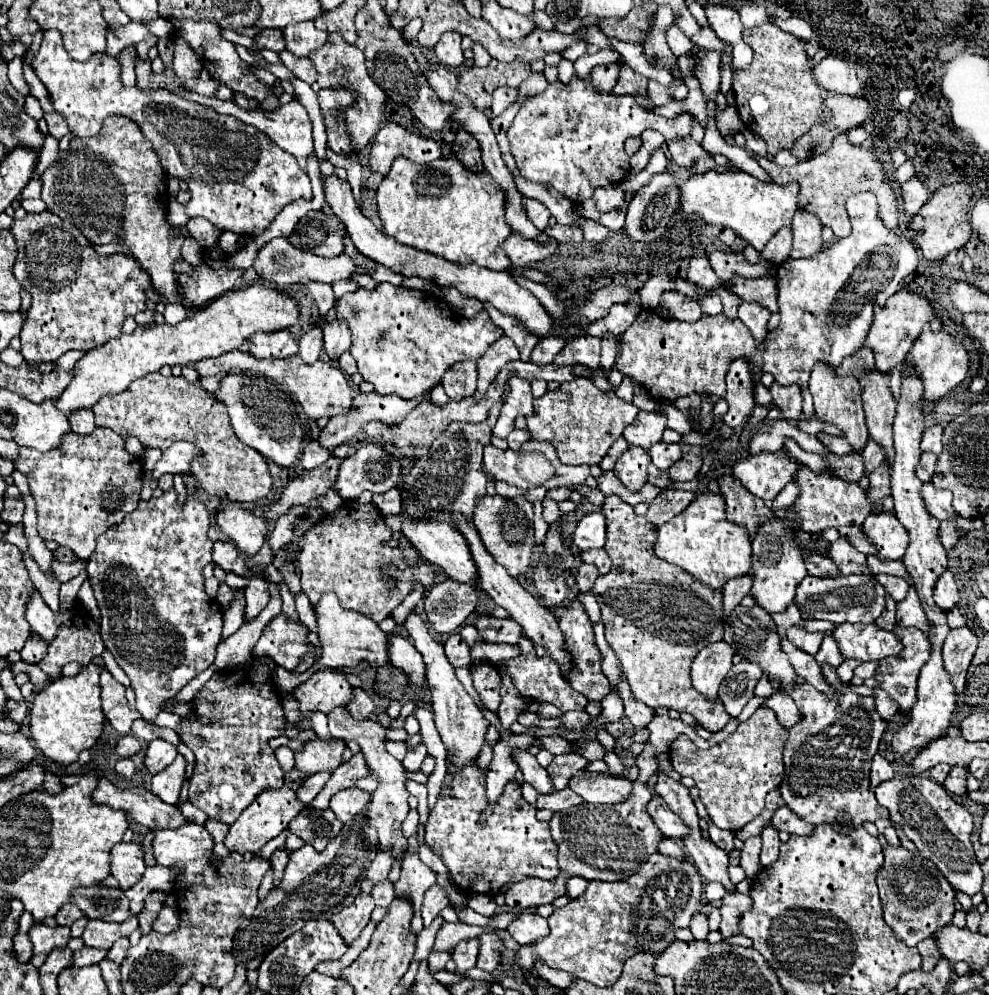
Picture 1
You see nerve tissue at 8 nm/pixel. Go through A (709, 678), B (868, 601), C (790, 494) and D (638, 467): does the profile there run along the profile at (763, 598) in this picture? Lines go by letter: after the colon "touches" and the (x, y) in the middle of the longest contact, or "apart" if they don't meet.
A: apart
B: touches (797, 586)
C: touches (781, 511)
D: apart

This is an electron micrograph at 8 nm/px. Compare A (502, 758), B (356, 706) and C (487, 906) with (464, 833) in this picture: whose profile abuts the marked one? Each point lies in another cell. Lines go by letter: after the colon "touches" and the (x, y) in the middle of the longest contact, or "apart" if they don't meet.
A: touches (487, 796)
B: apart
C: touches (481, 893)

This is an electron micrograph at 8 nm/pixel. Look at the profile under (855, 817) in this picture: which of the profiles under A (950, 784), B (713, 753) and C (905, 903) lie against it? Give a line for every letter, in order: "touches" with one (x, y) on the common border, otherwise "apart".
A: apart
B: touches (782, 758)
C: apart

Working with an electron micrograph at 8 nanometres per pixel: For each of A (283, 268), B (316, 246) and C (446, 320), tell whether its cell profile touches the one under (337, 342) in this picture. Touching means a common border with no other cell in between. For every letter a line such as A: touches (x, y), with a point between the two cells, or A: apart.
A: apart
B: apart
C: touches (349, 330)

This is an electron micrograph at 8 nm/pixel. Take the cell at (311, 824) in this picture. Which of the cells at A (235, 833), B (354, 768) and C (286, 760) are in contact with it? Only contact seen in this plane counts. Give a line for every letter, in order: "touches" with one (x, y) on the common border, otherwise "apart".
A: touches (295, 816)
B: touches (317, 809)
C: apart

